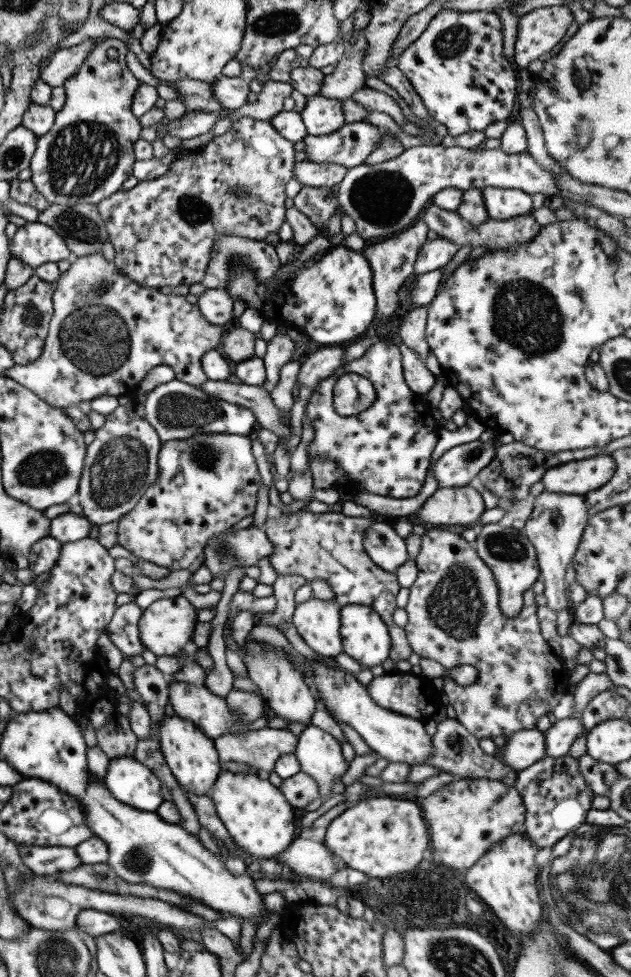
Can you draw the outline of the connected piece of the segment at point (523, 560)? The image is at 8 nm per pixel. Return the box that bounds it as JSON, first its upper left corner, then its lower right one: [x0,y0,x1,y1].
[471,523,539,618]

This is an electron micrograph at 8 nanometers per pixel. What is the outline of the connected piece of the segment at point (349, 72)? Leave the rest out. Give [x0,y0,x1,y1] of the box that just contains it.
[315,45,367,101]

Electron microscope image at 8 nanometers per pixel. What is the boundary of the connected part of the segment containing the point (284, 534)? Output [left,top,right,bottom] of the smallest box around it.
[264,510,411,663]

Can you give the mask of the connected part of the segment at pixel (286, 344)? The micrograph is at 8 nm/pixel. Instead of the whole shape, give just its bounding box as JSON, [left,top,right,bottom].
[261,334,294,389]

